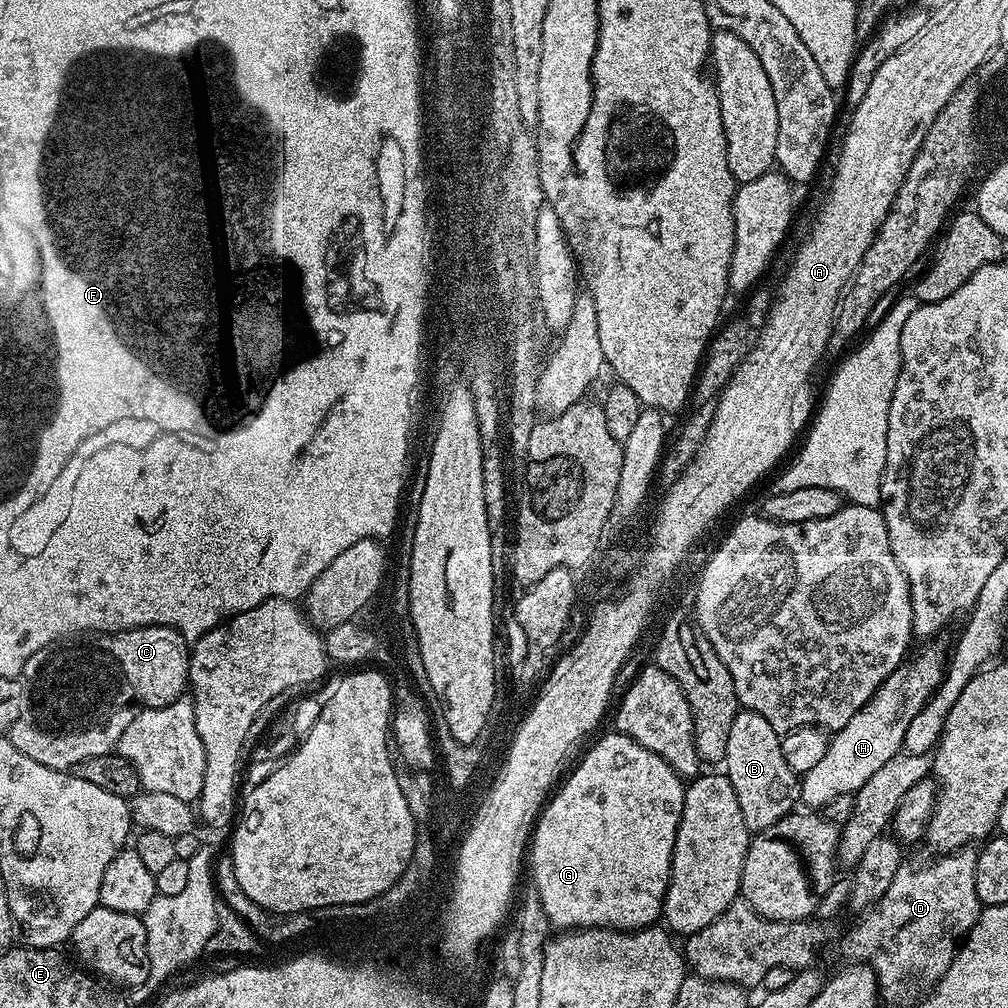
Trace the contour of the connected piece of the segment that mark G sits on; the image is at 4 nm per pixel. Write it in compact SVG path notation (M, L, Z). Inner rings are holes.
M615 730L609 731L609 736L604 736L584 757L580 760L580 765L567 773L566 779L559 785L558 791L545 803L535 825L534 831L530 837L530 860L532 856L532 880L536 883L534 895L540 900L540 909L544 912L544 919L553 929L556 930L579 930L581 928L615 928L618 932L635 932L637 928L651 928L661 919L664 911L664 895L668 889L668 880L672 876L672 855L674 854L674 838L678 834L678 822L682 818L682 806L684 805L684 789L685 781L675 770L662 758L658 758L658 754L654 754L654 750L646 750L646 746L638 746L638 742L634 742L628 736L622 735L621 732Z

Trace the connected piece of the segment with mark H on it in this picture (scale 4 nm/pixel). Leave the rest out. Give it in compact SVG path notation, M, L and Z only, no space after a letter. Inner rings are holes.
M924 648L917 656L909 655L905 663L899 664L884 679L882 686L878 686L878 690L869 698L866 706L862 706L862 710L858 710L858 714L854 714L854 718L850 718L850 722L846 722L846 726L835 729L831 733L826 754L822 754L822 759L809 772L803 773L800 780L800 800L808 803L805 805L809 809L820 810L834 798L838 798L842 794L855 794L859 788L866 786L868 779L885 762L890 762L890 758L894 758L901 752L906 738L906 729L910 727L914 714L918 714L918 710L922 710L928 705L928 700L936 692L937 686L944 681L945 671L945 653L943 656L936 648Z

